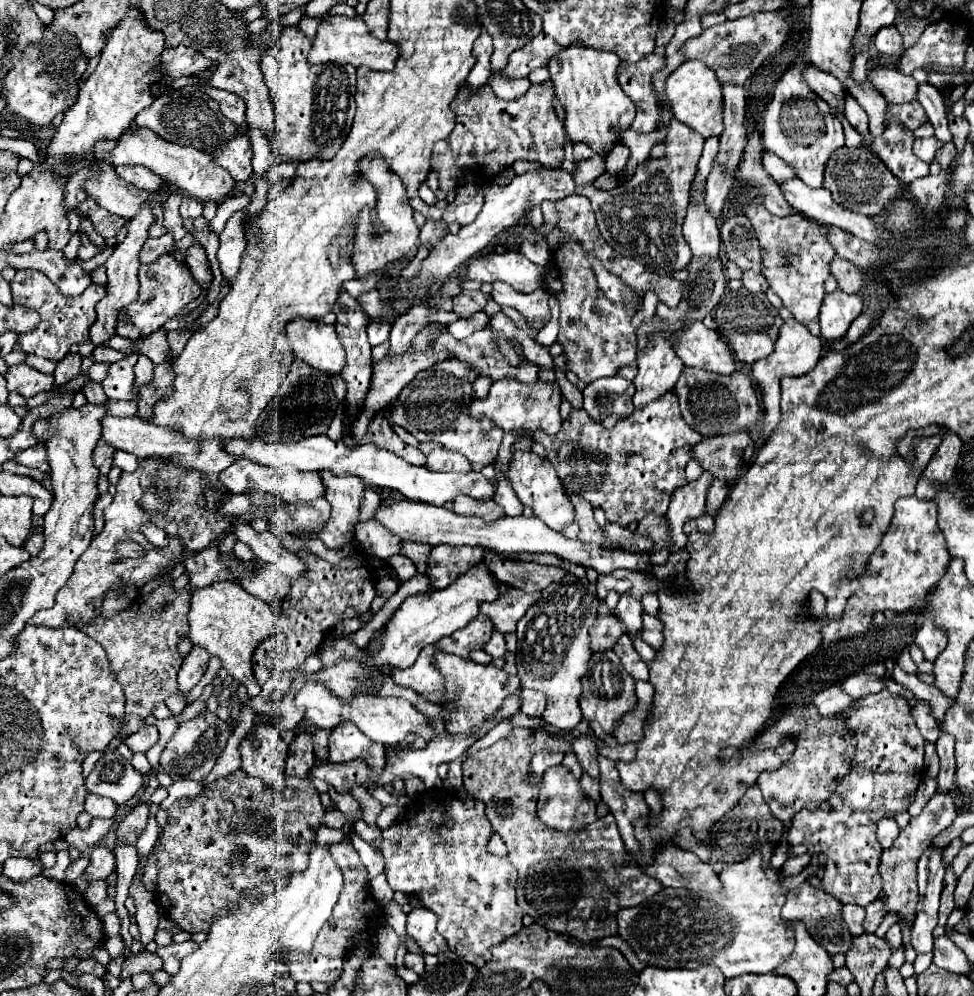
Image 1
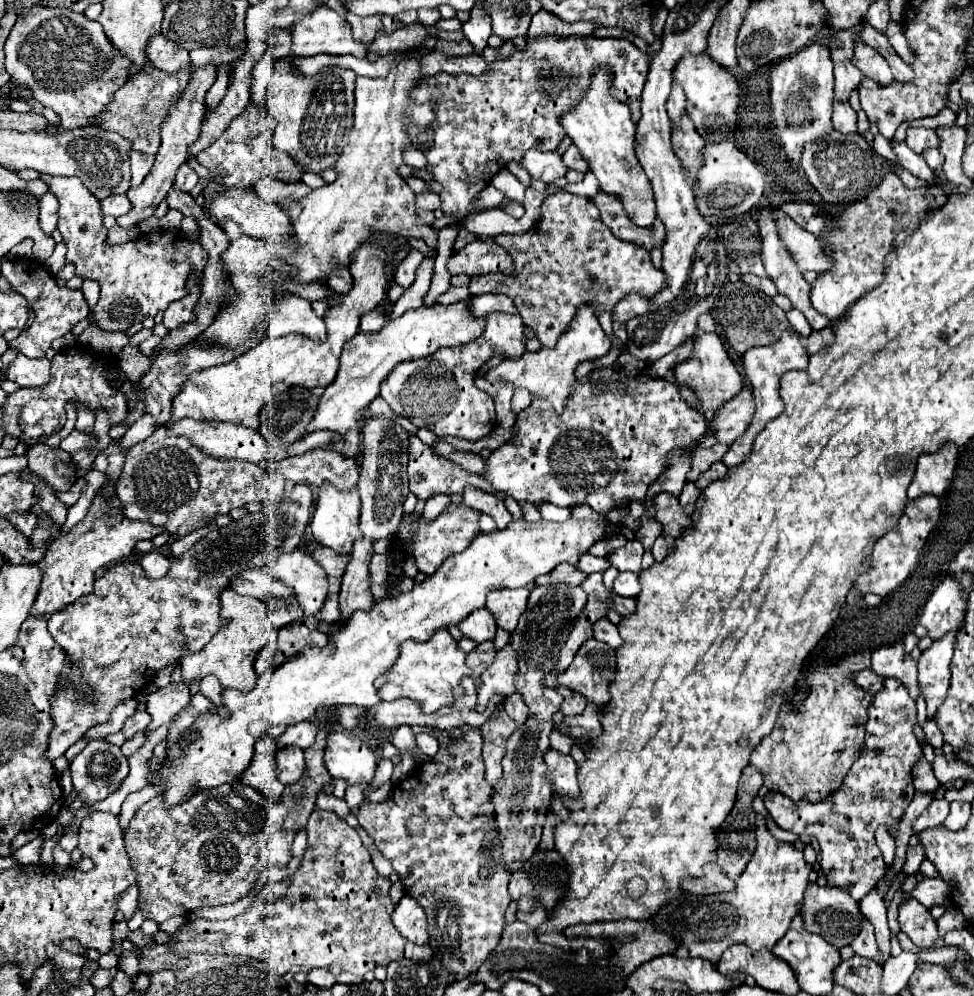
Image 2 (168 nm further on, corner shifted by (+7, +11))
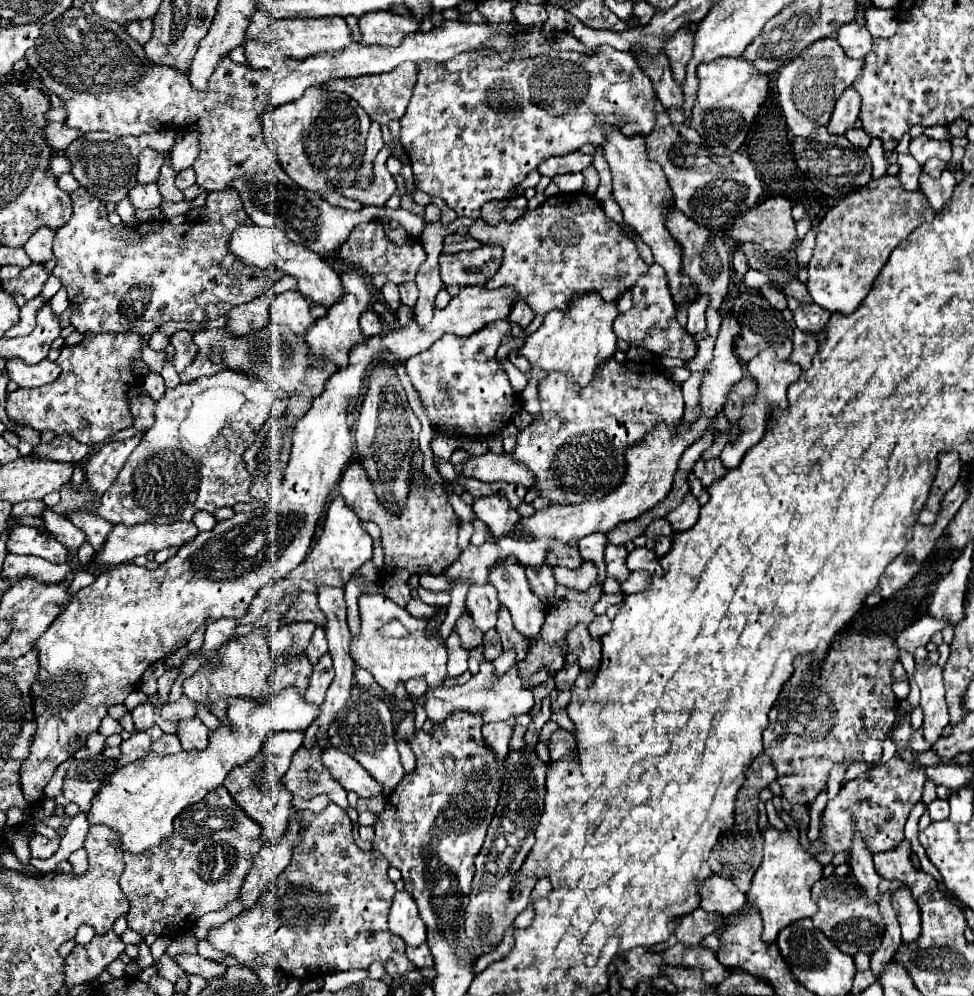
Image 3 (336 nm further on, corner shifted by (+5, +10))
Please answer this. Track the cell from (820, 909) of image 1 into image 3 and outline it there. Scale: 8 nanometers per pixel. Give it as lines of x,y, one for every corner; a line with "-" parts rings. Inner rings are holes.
838,877
836,879
820,879
812,887
812,899
818,905
818,913
812,917
814,925
830,939
842,953
854,955
858,951
864,951
872,955
880,941
882,941
882,915
878,913
878,905
870,905
866,901
866,893
862,893
862,887
854,877

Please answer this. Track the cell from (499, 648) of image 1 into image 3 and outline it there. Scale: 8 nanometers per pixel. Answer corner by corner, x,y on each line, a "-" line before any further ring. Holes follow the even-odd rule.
484,585
482,589
470,589
468,591
466,613
472,617
474,625
482,633
496,627
498,607
500,607
500,601
498,601
494,585

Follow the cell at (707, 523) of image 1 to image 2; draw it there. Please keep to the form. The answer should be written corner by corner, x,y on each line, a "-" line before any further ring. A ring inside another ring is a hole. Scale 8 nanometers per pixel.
686,484
684,486
684,490
682,490
682,494
680,494
680,504
690,512
692,510
692,506
694,506
694,502
696,502
696,498
698,498
698,488
694,486
694,484

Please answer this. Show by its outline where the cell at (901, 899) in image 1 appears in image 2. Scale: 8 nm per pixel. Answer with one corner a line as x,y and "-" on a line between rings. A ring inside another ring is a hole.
936,798
932,800
932,804
920,814
920,818
914,822
914,832
922,832
924,828
930,828
930,826
938,826
946,820
948,816
948,806
950,802
946,802
944,798

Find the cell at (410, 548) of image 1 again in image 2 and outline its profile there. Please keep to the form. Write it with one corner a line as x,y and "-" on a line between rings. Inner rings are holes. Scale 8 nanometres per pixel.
434,494
432,498
428,498
426,500
426,508
424,508
424,518
428,520
432,520
432,518
436,518
442,510
444,510
444,506
450,502
450,496
448,494

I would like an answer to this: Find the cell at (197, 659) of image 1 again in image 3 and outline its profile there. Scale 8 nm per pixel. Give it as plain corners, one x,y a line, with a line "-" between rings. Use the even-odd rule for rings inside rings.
158,725
146,729
146,731
138,731
134,733
128,741
122,741
120,749
122,749
122,755
118,759
120,767
126,765
126,763
134,763
142,757
146,757
150,753
150,745
162,735
162,729

